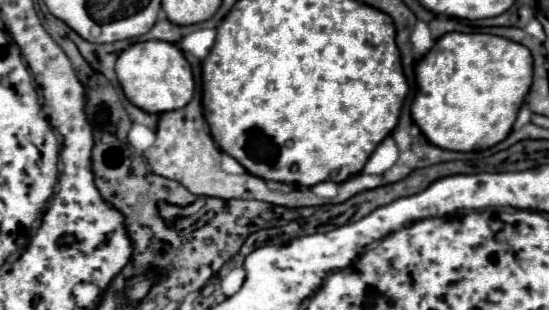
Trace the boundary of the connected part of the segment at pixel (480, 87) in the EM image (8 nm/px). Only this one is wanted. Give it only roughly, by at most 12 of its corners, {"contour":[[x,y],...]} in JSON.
{"contour":[[447,33],[415,69],[411,117],[449,151],[501,143],[531,51]]}

